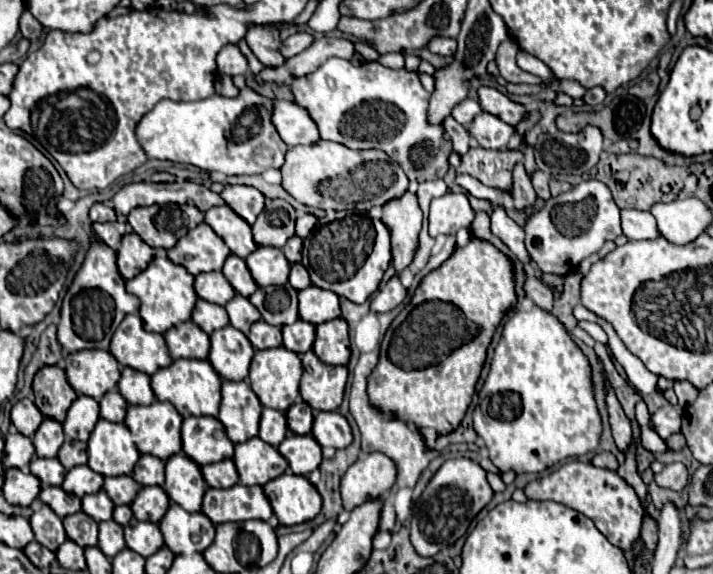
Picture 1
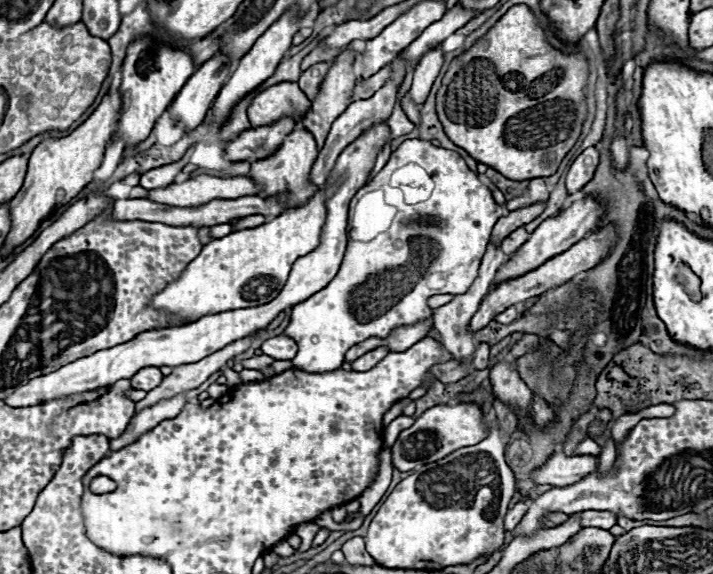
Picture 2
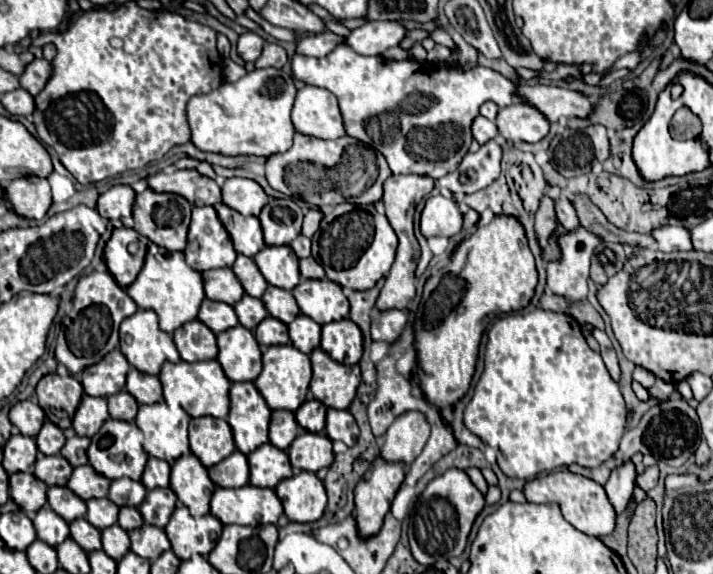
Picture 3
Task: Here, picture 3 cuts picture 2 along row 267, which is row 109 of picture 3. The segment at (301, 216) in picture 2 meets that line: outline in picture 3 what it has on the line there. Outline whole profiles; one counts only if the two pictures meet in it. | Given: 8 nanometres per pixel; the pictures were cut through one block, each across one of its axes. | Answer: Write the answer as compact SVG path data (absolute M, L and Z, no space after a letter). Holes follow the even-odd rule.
M262 68L248 72L238 82L224 82L210 94L194 96L188 102L188 122L192 130L192 144L204 152L220 152L226 156L272 156L286 152L292 146L292 106L296 100L296 86L290 74L278 68Z

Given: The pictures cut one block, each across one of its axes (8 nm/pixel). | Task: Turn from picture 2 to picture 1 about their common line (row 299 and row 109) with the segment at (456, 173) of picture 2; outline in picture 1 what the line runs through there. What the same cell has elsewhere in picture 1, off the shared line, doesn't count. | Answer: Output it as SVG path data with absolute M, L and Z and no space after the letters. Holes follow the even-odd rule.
M330 58L326 60L316 72L292 78L292 94L300 106L310 110L314 122L318 122L320 138L334 140L348 148L378 148L384 150L396 164L402 166L404 174L408 176L410 184L420 184L424 180L440 180L446 176L450 168L450 154L452 154L452 140L444 130L444 124L430 124L428 122L428 102L430 92L424 90L416 72L408 70L392 70L382 66L380 62L362 62L360 66L352 64L344 58Z

